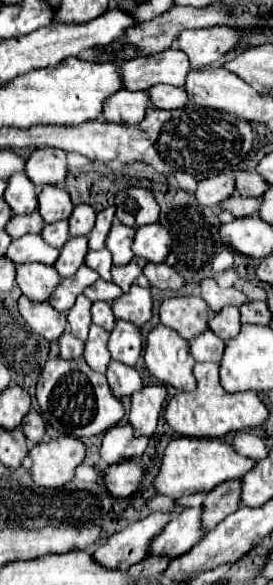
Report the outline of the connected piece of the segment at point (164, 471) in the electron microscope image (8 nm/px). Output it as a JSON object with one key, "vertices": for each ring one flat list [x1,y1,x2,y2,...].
{"vertices":[[178,437,172,439,164,457,162,457,162,467,154,479,154,485,158,493,168,495,172,499,180,499,186,495,194,493,208,493,216,485,232,479,242,479,256,461,250,457,244,457,234,451,232,445,220,439,192,439,192,437]]}

